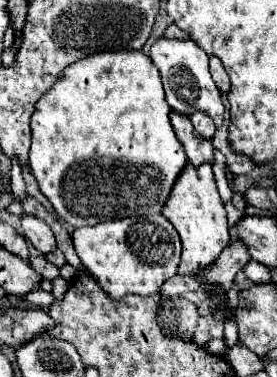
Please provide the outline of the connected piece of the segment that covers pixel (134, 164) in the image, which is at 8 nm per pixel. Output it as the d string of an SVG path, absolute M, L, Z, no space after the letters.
M143 51L97 53L69 65L55 85L41 95L31 117L31 171L57 215L71 227L83 227L161 213L177 177L189 163L173 133L169 113L159 69Z

